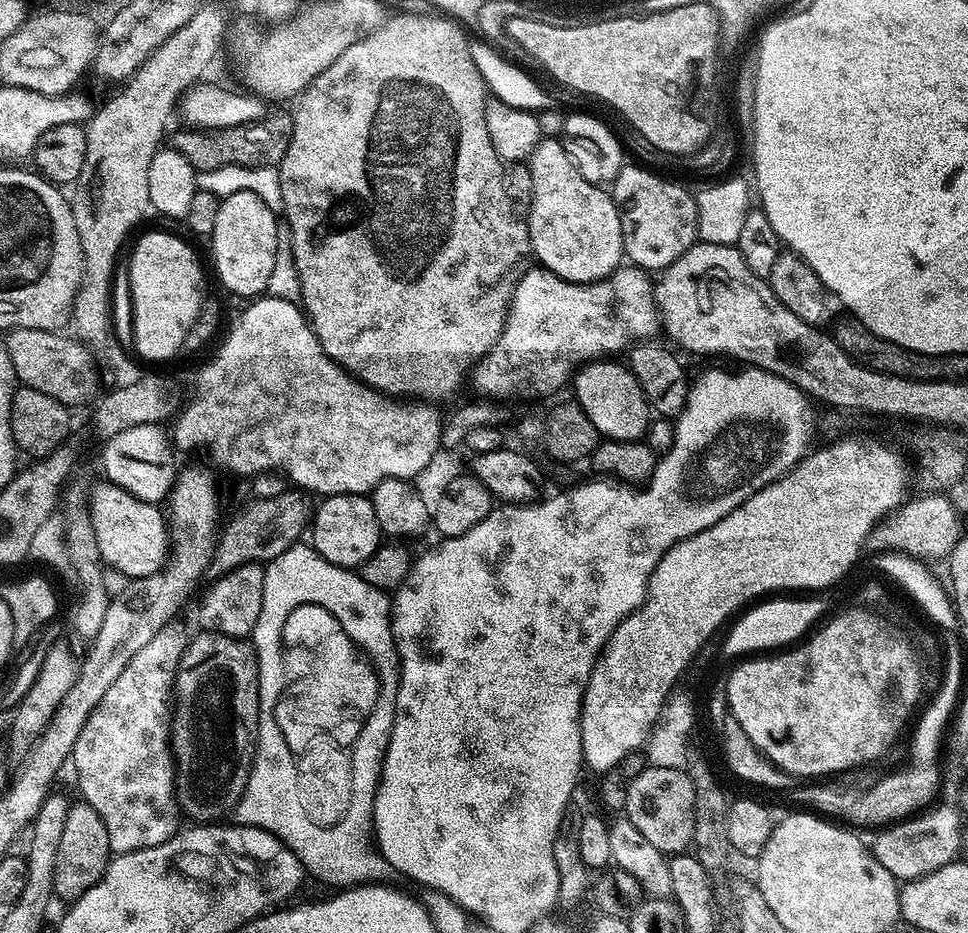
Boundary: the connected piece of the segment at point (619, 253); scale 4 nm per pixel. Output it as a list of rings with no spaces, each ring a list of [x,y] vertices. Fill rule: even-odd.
[[[556,138],[541,139],[528,157],[526,167],[532,179],[532,205],[528,211],[532,256],[540,259],[537,261],[547,271],[561,276],[571,284],[593,284],[596,280],[605,280],[611,276],[625,259],[622,222],[611,195],[601,185],[591,184],[582,178],[563,143]]]

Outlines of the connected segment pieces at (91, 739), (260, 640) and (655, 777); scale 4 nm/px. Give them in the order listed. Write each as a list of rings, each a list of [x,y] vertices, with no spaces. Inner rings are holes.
[[[177,626],[163,628],[118,674],[114,686],[90,714],[70,764],[76,767],[76,784],[86,803],[104,820],[112,852],[133,852],[158,846],[175,836],[174,757],[170,747],[170,697],[176,671],[189,637]]]
[[[297,542],[283,551],[278,558],[269,561],[264,568],[264,597],[262,598],[262,614],[258,614],[258,622],[255,623],[255,628],[250,637],[253,648],[256,651],[256,661],[258,662],[258,670],[260,671],[260,725],[256,728],[256,757],[252,759],[252,769],[248,775],[248,781],[244,787],[242,798],[236,803],[234,816],[239,823],[249,824],[255,828],[266,830],[270,834],[274,834],[282,843],[292,851],[298,859],[304,863],[305,869],[309,873],[312,872],[316,876],[320,876],[320,880],[324,884],[333,884],[333,889],[343,890],[350,887],[354,883],[370,883],[372,881],[383,881],[389,875],[390,869],[379,853],[374,851],[369,844],[364,840],[356,840],[360,836],[360,831],[369,827],[372,819],[372,803],[376,797],[376,786],[380,783],[380,766],[384,762],[384,751],[388,749],[390,734],[392,733],[392,723],[394,722],[394,714],[396,713],[396,691],[400,685],[400,658],[396,654],[396,643],[392,637],[392,625],[390,623],[390,600],[386,595],[385,589],[375,588],[370,586],[370,582],[363,580],[355,571],[336,567],[333,563],[326,562],[320,554],[318,554],[312,545],[306,542]]]
[[[645,766],[638,778],[628,781],[623,815],[660,852],[680,854],[695,838],[694,796],[694,782],[685,769]]]

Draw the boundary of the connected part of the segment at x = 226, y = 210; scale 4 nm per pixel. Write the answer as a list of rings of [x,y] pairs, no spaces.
[[[239,192],[221,199],[210,243],[212,260],[216,263],[216,276],[226,291],[233,292],[236,296],[248,296],[247,298],[267,293],[270,274],[274,270],[274,254],[278,250],[278,216],[270,210],[270,206],[266,206],[266,202],[262,202],[262,198],[258,198],[258,194]]]

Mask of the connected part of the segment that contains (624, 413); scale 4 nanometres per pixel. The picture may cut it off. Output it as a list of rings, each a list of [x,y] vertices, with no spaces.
[[[597,358],[585,363],[575,373],[574,400],[589,416],[601,437],[609,440],[640,440],[647,433],[650,423],[648,400],[627,363],[615,364],[612,360],[615,359]]]

